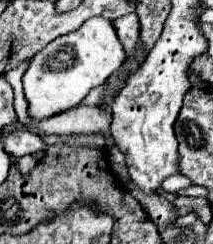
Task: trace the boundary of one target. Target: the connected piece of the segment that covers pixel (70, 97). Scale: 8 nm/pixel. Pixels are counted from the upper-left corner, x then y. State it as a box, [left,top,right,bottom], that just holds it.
[23,16,125,120]

